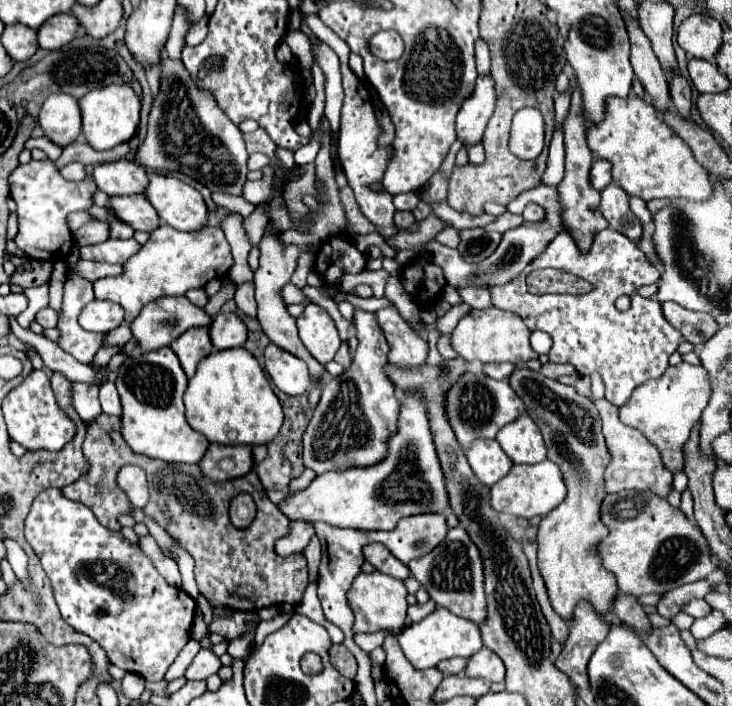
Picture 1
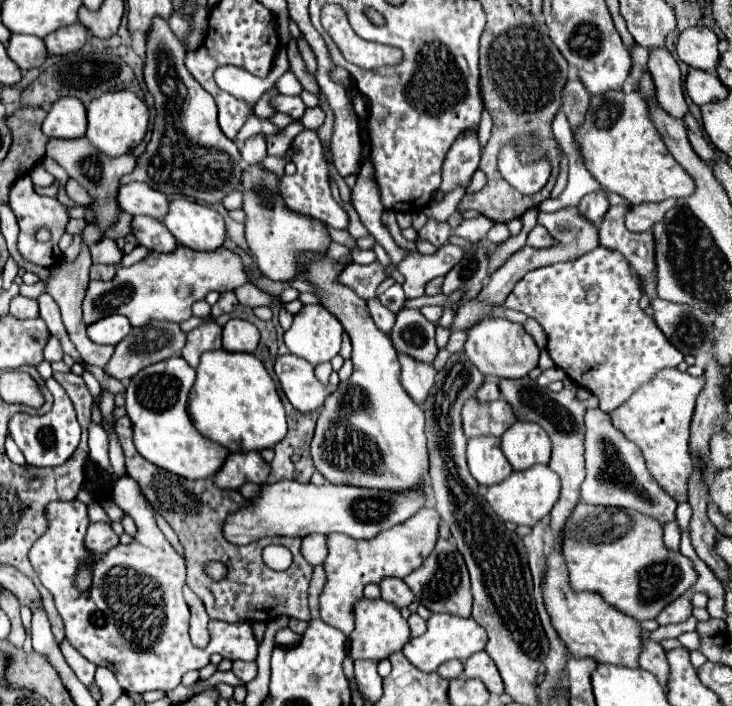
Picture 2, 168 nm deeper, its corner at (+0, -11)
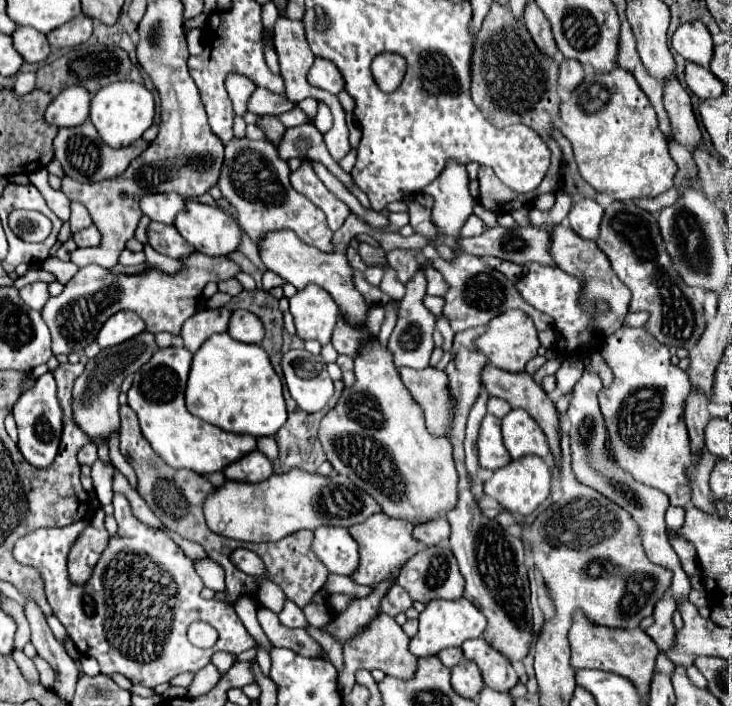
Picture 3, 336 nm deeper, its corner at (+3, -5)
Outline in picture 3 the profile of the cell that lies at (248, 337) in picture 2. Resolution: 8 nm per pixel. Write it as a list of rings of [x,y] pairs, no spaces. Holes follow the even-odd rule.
[[[235,310],[231,314],[231,322],[229,322],[227,334],[233,340],[239,340],[239,342],[259,344],[263,340],[265,330],[263,330],[261,320],[253,312],[249,312],[249,310]]]

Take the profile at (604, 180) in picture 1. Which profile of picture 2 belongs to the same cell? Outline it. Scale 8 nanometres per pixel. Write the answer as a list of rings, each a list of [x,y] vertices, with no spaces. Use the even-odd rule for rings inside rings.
[[[604,192],[588,194],[588,196],[584,196],[584,198],[580,200],[580,204],[578,204],[578,212],[580,212],[590,224],[594,224],[594,226],[604,218],[604,214],[608,212],[608,208],[610,208],[610,204],[608,204],[608,198],[606,198]]]

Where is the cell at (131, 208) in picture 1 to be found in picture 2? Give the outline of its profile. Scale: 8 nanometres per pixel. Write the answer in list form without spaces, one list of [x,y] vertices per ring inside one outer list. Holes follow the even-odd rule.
[[[136,216],[134,222],[134,236],[142,246],[150,252],[174,252],[178,248],[178,240],[170,234],[170,230],[160,220],[150,220],[150,216]]]

